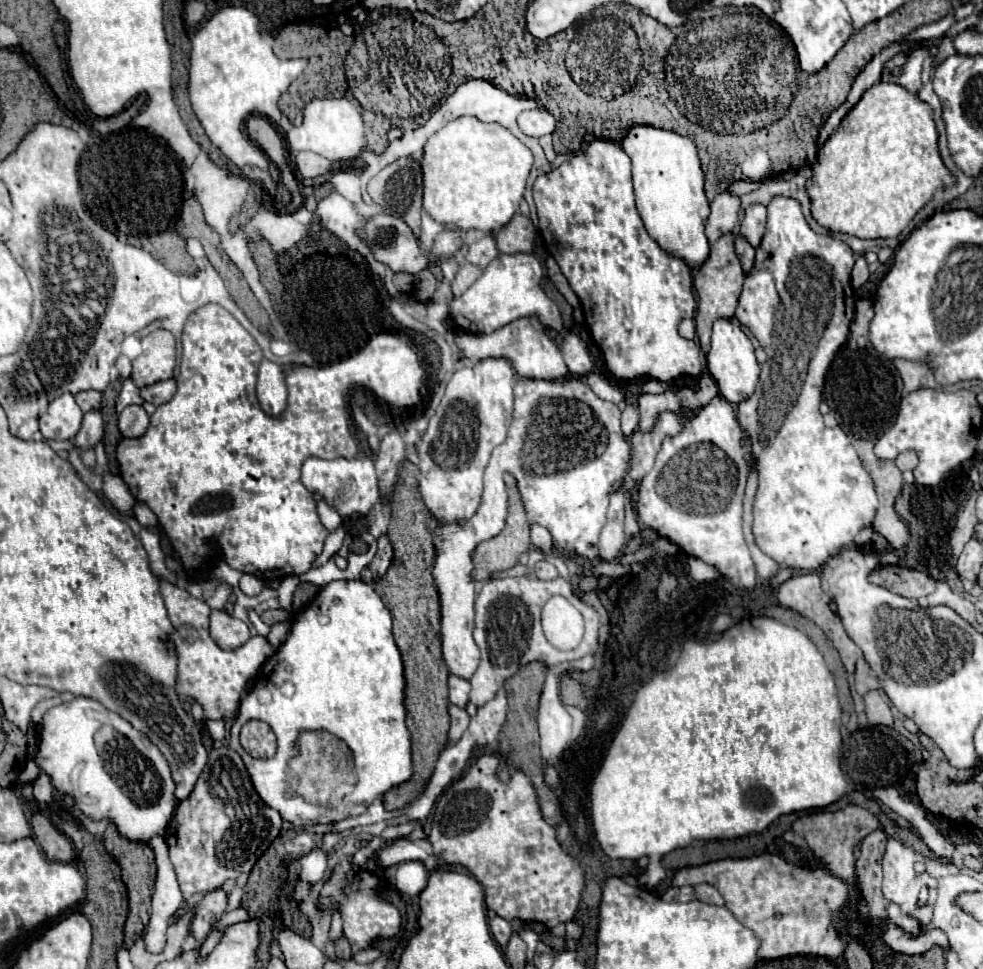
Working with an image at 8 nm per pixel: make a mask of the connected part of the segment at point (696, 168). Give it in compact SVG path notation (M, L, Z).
M632 126L622 140L622 148L632 160L636 208L648 234L666 252L680 256L686 264L698 268L710 254L710 244L704 234L704 220L710 206L704 194L704 176L696 144L686 136L662 128Z

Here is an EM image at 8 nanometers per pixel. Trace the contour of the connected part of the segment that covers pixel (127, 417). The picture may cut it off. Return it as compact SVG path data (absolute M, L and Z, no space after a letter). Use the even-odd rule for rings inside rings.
M126 406L118 416L118 428L122 438L138 438L146 432L150 418L142 406Z

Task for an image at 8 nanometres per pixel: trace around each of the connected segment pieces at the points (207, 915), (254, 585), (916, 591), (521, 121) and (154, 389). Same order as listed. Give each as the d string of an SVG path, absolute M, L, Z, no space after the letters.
M222 888L208 892L200 902L196 902L190 930L198 942L204 942L210 936L212 928L218 926L218 922L226 914L226 906L228 906L228 894Z
M242 574L242 578L240 578L240 590L242 590L246 596L258 596L258 594L262 592L262 588L264 588L262 580L258 580L258 578L252 576L252 574Z
M878 566L868 580L904 598L920 598L934 590L934 582L926 574L904 566Z
M526 110L518 116L518 126L524 134L540 138L544 134L552 134L556 128L556 118L548 110Z
M164 380L164 382L156 382L156 384L140 388L140 396L144 398L144 402L152 402L156 406L170 402L174 392L176 392L176 382L174 380Z

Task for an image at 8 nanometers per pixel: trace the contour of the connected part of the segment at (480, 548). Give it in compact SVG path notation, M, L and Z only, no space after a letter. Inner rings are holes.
M506 474L504 480L506 480L506 486L508 486L508 494L510 494L506 528L496 538L490 538L490 540L480 542L476 546L476 550L474 550L474 580L486 580L492 572L512 568L520 560L520 556L530 550L530 522L526 518L526 510L524 510L524 504L522 504L516 480L514 480L512 474Z

